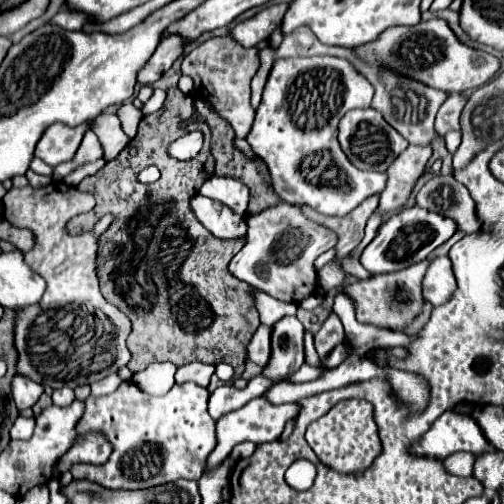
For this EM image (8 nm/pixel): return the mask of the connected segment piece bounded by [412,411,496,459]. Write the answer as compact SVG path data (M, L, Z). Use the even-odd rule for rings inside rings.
M454 411L442 413L430 431L412 447L416 455L430 455L444 459L456 451L470 451L482 455L482 451L496 451L486 439L482 427L470 415L458 415Z

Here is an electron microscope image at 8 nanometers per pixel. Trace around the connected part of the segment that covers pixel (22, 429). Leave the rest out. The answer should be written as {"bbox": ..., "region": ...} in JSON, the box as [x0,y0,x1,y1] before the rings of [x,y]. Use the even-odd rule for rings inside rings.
{"bbox":[10,415,34,439],"region":[[[20,415],[12,429],[10,429],[10,437],[12,439],[30,439],[32,437],[32,431],[34,431],[34,417],[24,417]]]}

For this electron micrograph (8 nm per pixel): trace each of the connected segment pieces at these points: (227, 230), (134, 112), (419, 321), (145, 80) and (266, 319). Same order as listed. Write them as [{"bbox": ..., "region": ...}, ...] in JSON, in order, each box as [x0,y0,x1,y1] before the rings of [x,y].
[{"bbox":[190,195,246,239],"region":[[[194,195],[194,199],[190,199],[190,209],[196,219],[200,219],[200,223],[218,239],[234,239],[246,235],[246,217],[234,213],[220,201]]]},{"bbox":[118,102,143,139],"region":[[[126,102],[118,109],[118,119],[120,120],[124,133],[133,139],[136,136],[138,126],[143,118],[141,111],[133,103]]]},{"bbox":[404,303,432,333],"region":[[[426,303],[424,311],[422,311],[422,313],[416,317],[416,321],[414,321],[414,323],[412,323],[412,325],[410,325],[410,327],[408,327],[404,333],[418,333],[418,331],[420,331],[420,329],[426,325],[426,319],[430,317],[430,311],[432,311],[432,305],[430,305],[430,303]]]},{"bbox":[138,35,186,85],"region":[[[168,35],[160,41],[158,49],[154,51],[154,55],[150,57],[150,61],[146,63],[146,67],[138,73],[138,83],[140,85],[152,85],[154,81],[158,81],[162,77],[164,71],[168,71],[172,67],[172,63],[184,53],[186,47],[186,39],[182,35]]]},{"bbox":[256,291,296,327],"region":[[[256,291],[256,307],[260,311],[260,323],[266,327],[272,327],[276,321],[280,321],[286,315],[296,315],[294,303],[282,303],[262,291]]]}]

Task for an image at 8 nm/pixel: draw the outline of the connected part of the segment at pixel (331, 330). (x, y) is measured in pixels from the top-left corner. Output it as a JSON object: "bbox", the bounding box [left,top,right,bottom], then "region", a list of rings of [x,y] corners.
{"bbox":[314,313,342,358],"region":[[[332,313],[322,329],[314,335],[314,345],[316,345],[316,352],[319,357],[324,358],[336,345],[342,343],[342,323],[338,319],[336,313]]]}

